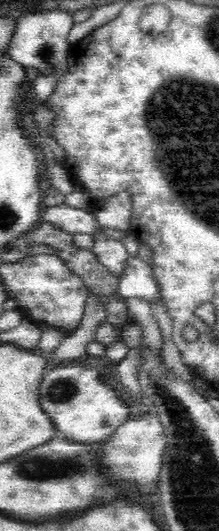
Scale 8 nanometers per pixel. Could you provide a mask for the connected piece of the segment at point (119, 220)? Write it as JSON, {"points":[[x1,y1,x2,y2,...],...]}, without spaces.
{"points":[[128,191,115,193,95,206,93,215,100,227,118,229,123,234,129,231,133,205]]}

